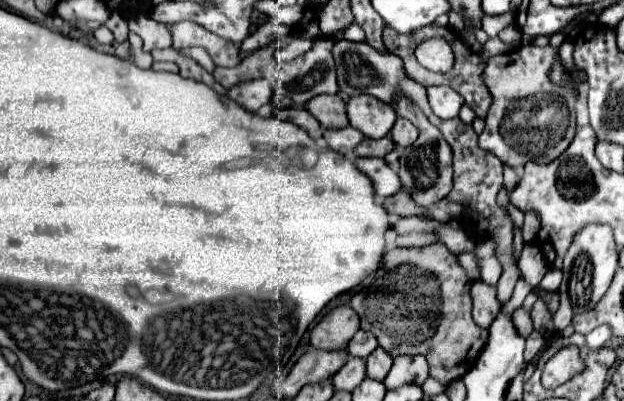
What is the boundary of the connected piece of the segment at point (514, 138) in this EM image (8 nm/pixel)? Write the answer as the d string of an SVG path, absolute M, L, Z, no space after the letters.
M520 45L508 53L490 57L486 63L482 79L492 95L492 105L478 143L514 169L524 167L528 161L554 161L576 135L576 95L548 79L548 69L554 61L554 47Z

